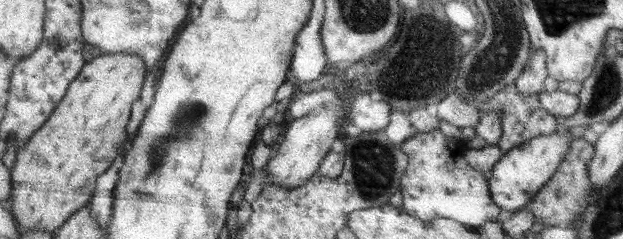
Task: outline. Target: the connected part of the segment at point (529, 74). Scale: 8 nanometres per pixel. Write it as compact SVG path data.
M536 50L530 54L530 60L526 62L526 66L522 68L520 76L514 82L518 96L532 96L532 94L538 96L546 78L548 78L546 56L542 50Z

